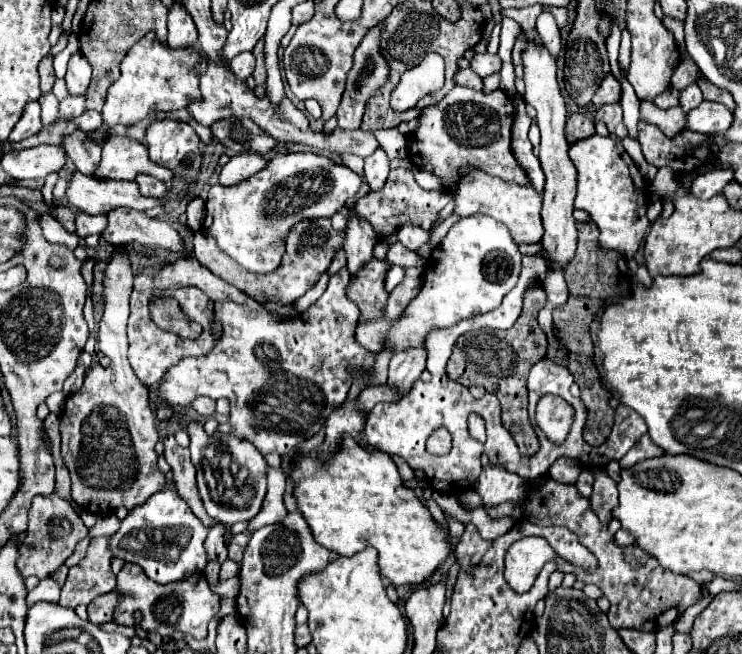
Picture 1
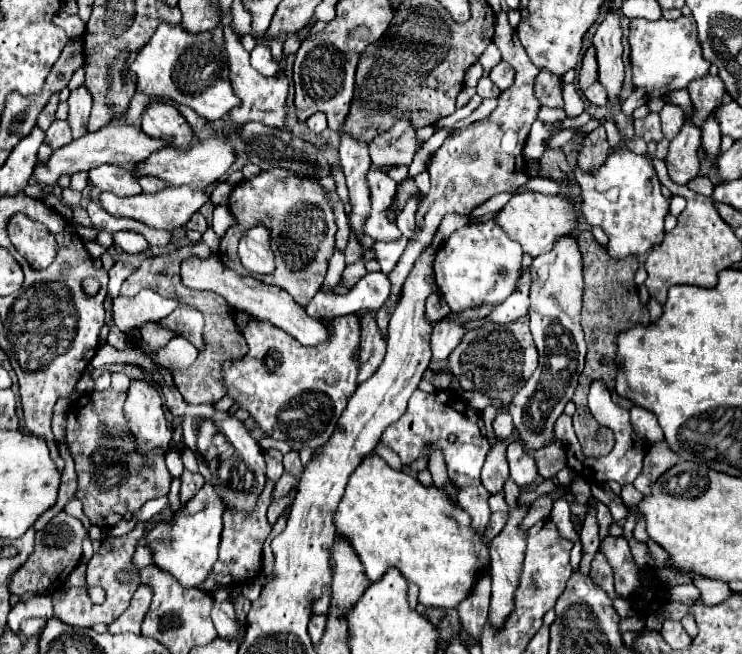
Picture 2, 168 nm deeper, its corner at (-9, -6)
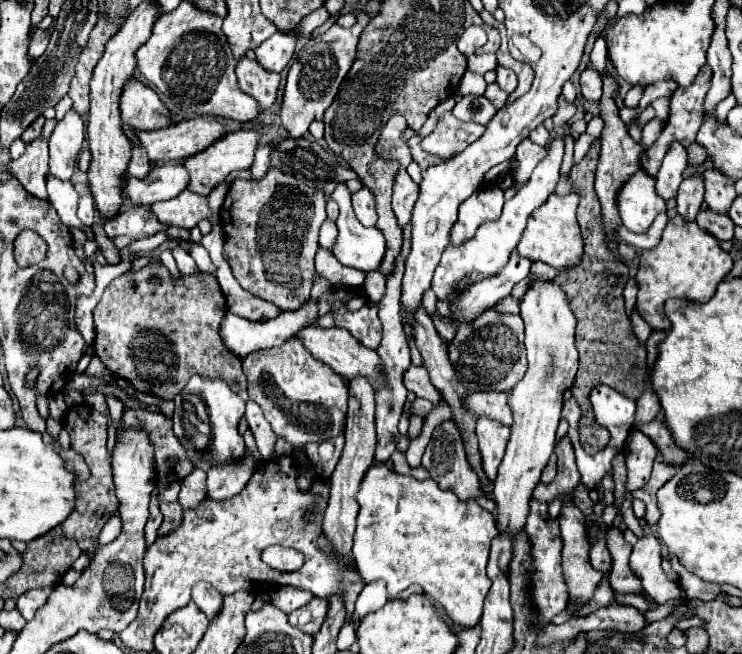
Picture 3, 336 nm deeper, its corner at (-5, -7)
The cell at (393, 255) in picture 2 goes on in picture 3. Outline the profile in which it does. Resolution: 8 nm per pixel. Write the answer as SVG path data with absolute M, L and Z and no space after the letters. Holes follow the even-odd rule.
M338 183L338 187L334 189L334 193L330 195L338 207L340 207L340 217L336 221L336 227L338 227L338 239L336 239L336 245L332 249L332 255L342 263L342 265L348 265L348 267L354 267L354 269L360 269L360 271L372 271L372 269L380 269L382 261L384 261L384 255L386 255L386 237L380 229L368 229L368 227L362 227L356 217L354 217L354 211L352 211L352 205L350 205L350 191L346 187L346 183Z

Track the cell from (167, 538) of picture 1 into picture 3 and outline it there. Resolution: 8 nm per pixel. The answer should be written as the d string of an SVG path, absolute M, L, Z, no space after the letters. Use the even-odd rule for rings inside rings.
M248 453L246 463L242 467L226 467L226 465L216 465L208 471L206 477L206 497L212 501L224 501L234 497L244 489L244 483L250 479L254 473L256 463L254 457Z

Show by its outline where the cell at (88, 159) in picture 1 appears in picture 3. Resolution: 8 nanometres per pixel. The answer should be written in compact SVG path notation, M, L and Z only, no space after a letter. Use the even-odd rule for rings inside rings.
M178 163L154 167L146 179L124 177L122 191L136 205L150 205L156 201L166 201L186 189L186 171Z

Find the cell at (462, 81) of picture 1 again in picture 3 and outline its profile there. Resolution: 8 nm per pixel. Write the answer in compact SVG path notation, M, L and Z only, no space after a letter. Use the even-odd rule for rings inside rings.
M492 83L492 85L486 87L484 97L486 97L488 101L492 101L492 105L494 105L496 109L502 109L504 103L506 103L506 99L508 99L508 93L504 93L496 83Z

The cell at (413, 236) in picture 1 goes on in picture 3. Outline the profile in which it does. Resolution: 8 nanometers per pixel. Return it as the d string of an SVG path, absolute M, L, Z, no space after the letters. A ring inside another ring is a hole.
M400 167L396 183L394 183L394 195L392 195L392 209L396 213L396 219L398 219L400 227L404 227L410 221L414 203L418 199L418 191L420 191L418 185L410 179L406 169Z

